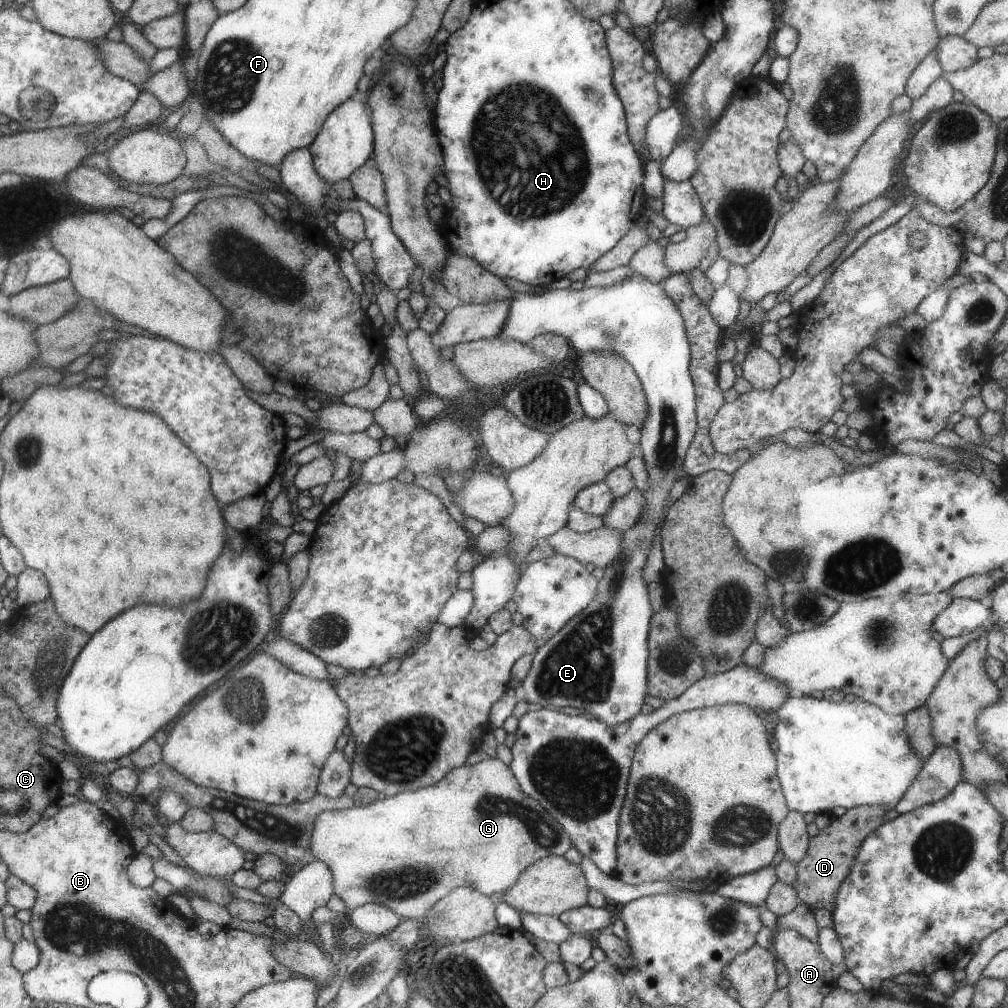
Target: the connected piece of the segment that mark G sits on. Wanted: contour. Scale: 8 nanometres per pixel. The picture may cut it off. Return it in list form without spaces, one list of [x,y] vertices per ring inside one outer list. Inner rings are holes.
[[[484,756],[476,764],[461,765],[450,770],[441,781],[433,785],[419,788],[413,791],[403,791],[393,796],[376,799],[366,806],[351,806],[345,810],[328,810],[319,812],[313,821],[311,830],[311,844],[309,850],[313,854],[315,861],[321,860],[329,872],[333,882],[333,894],[343,900],[344,908],[353,910],[365,902],[381,904],[389,910],[393,910],[402,919],[416,919],[422,921],[427,910],[429,910],[444,894],[450,892],[455,887],[467,887],[479,891],[488,897],[493,893],[511,888],[518,881],[518,878],[531,864],[540,858],[549,855],[562,856],[562,854],[572,845],[570,836],[563,830],[561,824],[549,813],[543,810],[542,806],[534,799],[530,798],[522,787],[518,785],[518,779],[514,778],[514,773],[510,767],[499,759]]]

